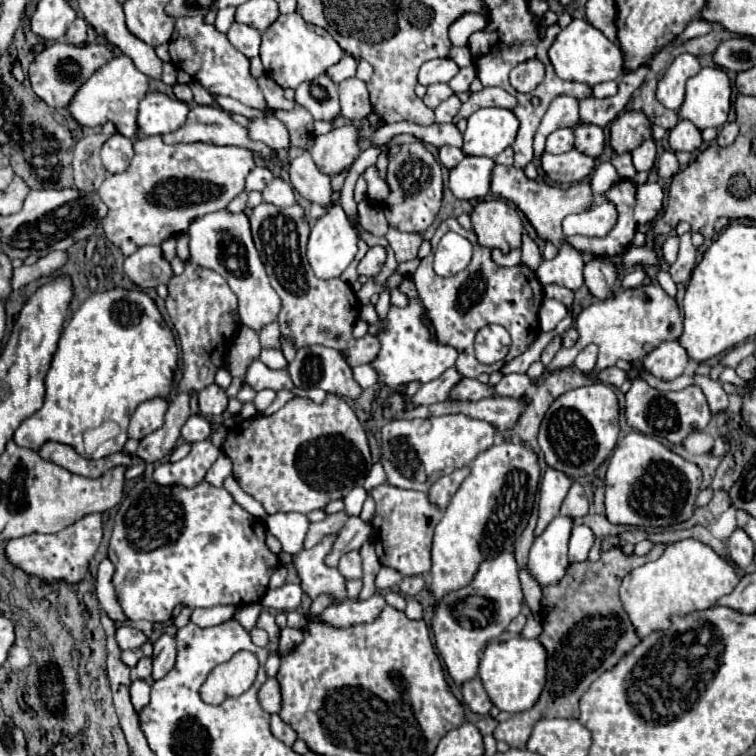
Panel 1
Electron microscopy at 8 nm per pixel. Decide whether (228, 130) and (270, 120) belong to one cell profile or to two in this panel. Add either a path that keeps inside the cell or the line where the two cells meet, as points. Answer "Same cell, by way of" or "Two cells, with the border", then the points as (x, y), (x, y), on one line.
Two cells, with the border (246, 127), (248, 137), (250, 137), (250, 139), (253, 139), (255, 142), (264, 143), (264, 145), (267, 145), (270, 149), (273, 149), (276, 153)

